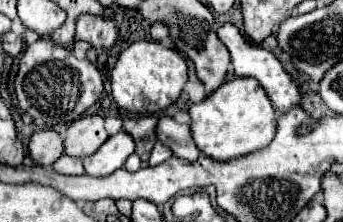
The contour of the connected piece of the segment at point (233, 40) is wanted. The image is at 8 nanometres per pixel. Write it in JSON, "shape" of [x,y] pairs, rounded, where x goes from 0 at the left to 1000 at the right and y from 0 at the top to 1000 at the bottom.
{"shape":[[[659,104],[636,131],[636,167],[641,185],[665,212],[671,248],[676,248],[676,302],[682,302],[682,329],[700,338],[700,347],[741,347],[758,365],[758,383],[770,392],[776,428],[787,437],[793,473],[805,482],[805,500],[822,518],[834,509],[840,491],[875,473],[875,446],[880,446],[880,401],[875,401],[875,374],[857,365],[822,302],[822,284],[805,266],[805,248],[781,221],[770,221],[764,203],[735,203],[700,140],[688,113],[676,104]]]}

